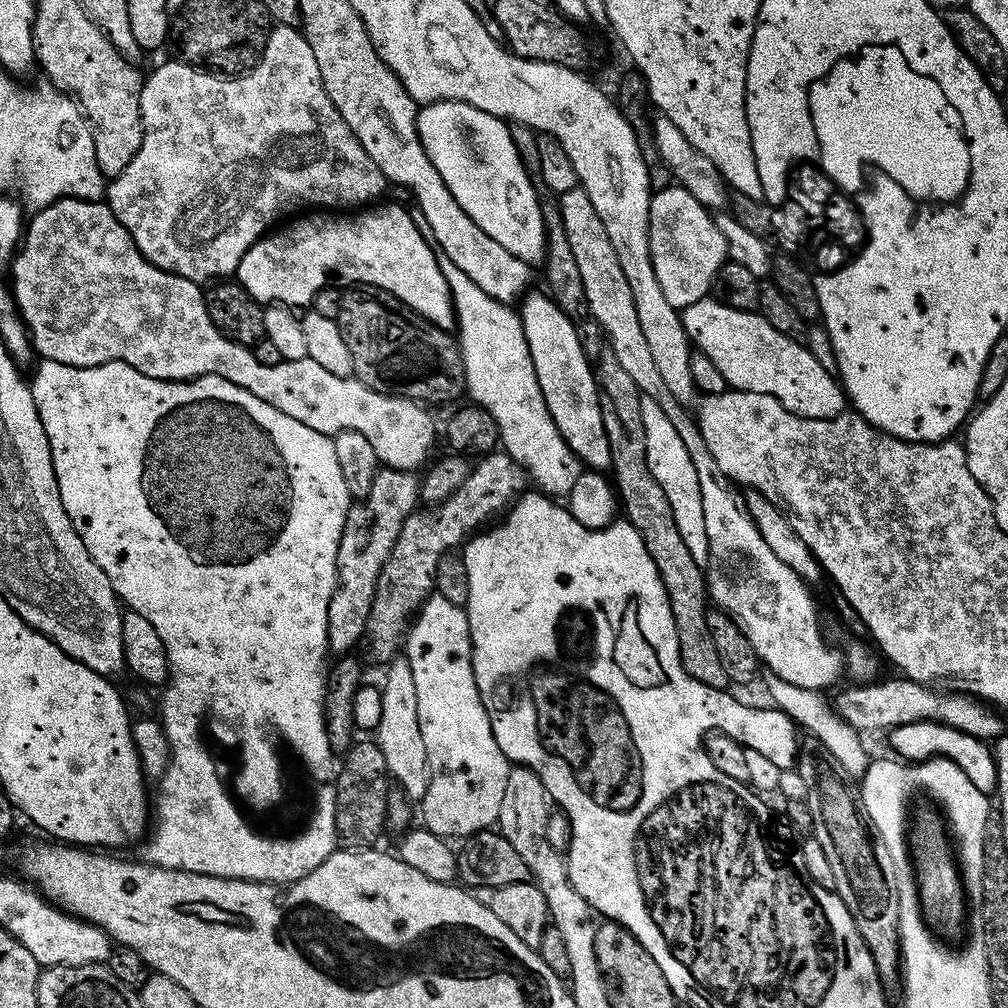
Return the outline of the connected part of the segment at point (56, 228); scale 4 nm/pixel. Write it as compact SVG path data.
M67 196L65 200L55 200L50 206L41 208L39 212L35 213L27 221L22 243L12 261L10 287L12 297L16 299L16 311L19 312L24 324L28 327L28 335L32 338L35 355L45 360L62 362L66 366L74 366L75 368L89 368L99 364L122 362L134 366L134 370L138 370L150 378L158 378L159 380L189 381L196 376L221 376L238 386L242 386L242 390L250 390L250 394L262 398L262 402L270 402L270 406L282 410L282 414L290 414L290 418L302 422L302 426L310 426L310 430L318 430L329 434L354 430L358 434L363 434L370 441L370 446L374 446L376 459L383 467L397 468L403 472L412 472L416 470L420 463L423 465L429 459L428 451L431 450L436 436L438 440L438 424L432 421L432 416L428 413L431 411L419 400L408 400L405 396L388 396L385 392L376 392L352 376L330 374L330 370L318 366L318 362L307 358L285 360L276 366L262 366L261 363L256 362L251 347L238 344L235 340L231 340L229 336L223 336L218 330L218 326L214 326L214 322L208 313L205 289L201 285L195 284L193 280L187 280L178 274L162 270L149 262L134 246L126 226L122 226L118 222L118 218L114 218L114 214L108 208L107 203L98 200L76 200L73 196Z

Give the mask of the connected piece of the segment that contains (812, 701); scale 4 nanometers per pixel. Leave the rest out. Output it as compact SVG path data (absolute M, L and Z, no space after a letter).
M771 674L757 676L749 682L731 683L726 693L733 696L739 704L739 708L747 706L754 708L758 714L762 714L768 709L778 708L785 712L792 721L795 721L801 729L813 732L817 736L819 747L828 752L842 766L849 770L864 768L868 764L868 756L864 753L864 744L860 741L861 733L853 729L846 721L841 720L835 708L830 703L829 697L824 697L825 693L818 688L799 688L782 678Z

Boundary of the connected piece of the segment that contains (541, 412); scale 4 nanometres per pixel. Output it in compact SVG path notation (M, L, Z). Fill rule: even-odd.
M441 251L436 252L436 261L442 270L442 278L450 286L452 305L456 311L456 328L460 356L464 359L464 387L471 403L479 404L494 418L500 431L500 444L509 458L516 460L528 473L531 483L539 491L553 497L567 497L568 491L578 482L578 474L582 468L574 462L574 455L567 442L560 436L558 426L553 422L539 389L538 378L531 364L530 350L527 349L526 336L523 334L523 322L520 321L517 309L504 304L500 300L490 298L482 286L478 286L463 270L458 270L450 258Z

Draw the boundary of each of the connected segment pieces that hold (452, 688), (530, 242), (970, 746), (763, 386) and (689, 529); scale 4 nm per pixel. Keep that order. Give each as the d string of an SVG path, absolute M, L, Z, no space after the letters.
M439 594L429 595L420 605L418 615L406 633L406 655L410 669L413 670L418 698L418 724L422 730L422 741L426 744L430 773L428 789L422 799L423 827L436 836L445 838L467 838L491 829L496 824L498 810L502 806L502 793L506 790L510 761L504 757L502 750L498 750L498 742L494 742L494 730L474 682L472 639L467 611L461 605L450 602L450 598Z
M436 100L417 111L416 129L422 146L442 174L454 202L498 246L503 246L522 262L536 266L545 257L542 212L534 186L512 141L509 125L499 116L491 116L457 100Z
M928 720L897 726L889 731L888 736L893 748L898 752L896 754L901 759L908 762L921 762L937 755L943 756L954 761L978 790L989 796L997 791L995 753L983 739L972 737L941 722Z
M705 298L683 308L682 319L689 341L713 360L729 389L770 394L786 410L815 420L832 420L845 411L846 397L839 379L822 370L818 358L799 339L774 330L759 311L732 308L723 299L712 299Z
M644 398L640 405L646 462L650 466L650 474L654 474L654 478L658 478L658 486L666 490L666 498L670 498L670 510L674 510L674 522L678 522L678 534L682 534L682 542L686 542L694 562L701 566L707 565L706 518L702 518L702 490L698 490L698 474L694 474L694 462L690 462L690 454L686 454L686 446L682 446L682 438L678 438L674 426L670 426L666 414L658 410L658 402Z

